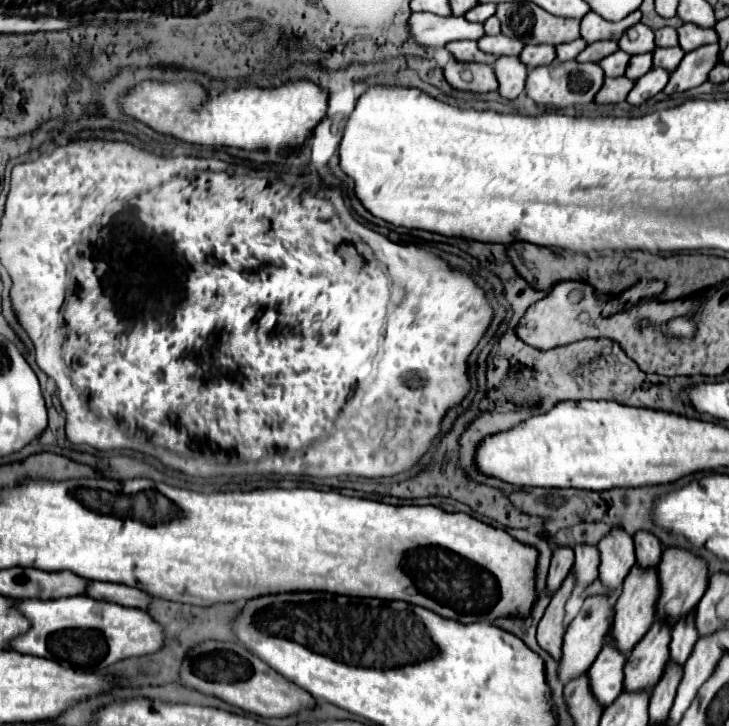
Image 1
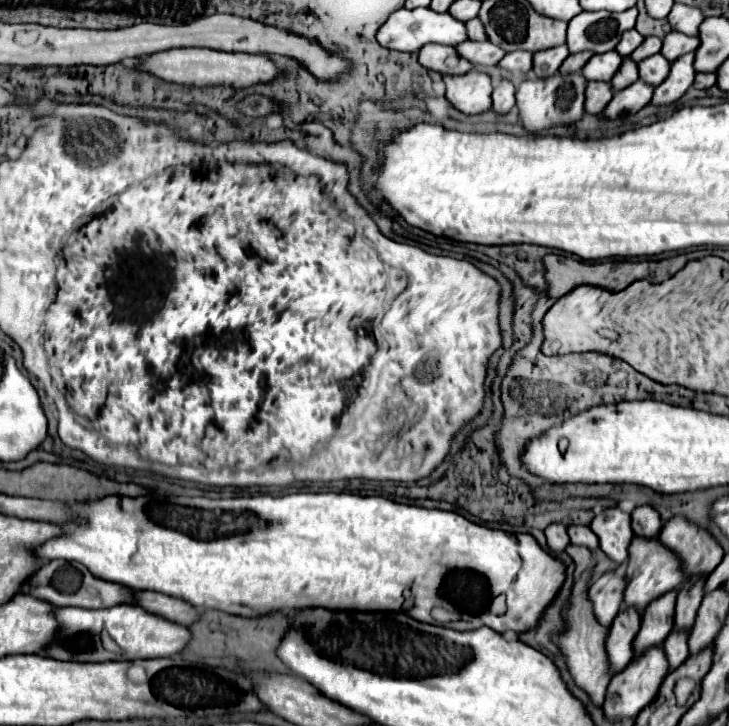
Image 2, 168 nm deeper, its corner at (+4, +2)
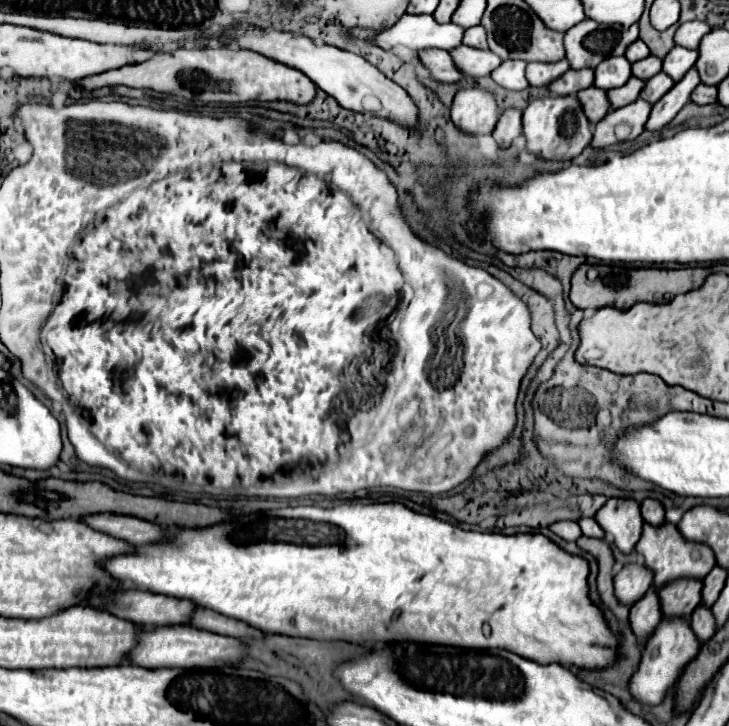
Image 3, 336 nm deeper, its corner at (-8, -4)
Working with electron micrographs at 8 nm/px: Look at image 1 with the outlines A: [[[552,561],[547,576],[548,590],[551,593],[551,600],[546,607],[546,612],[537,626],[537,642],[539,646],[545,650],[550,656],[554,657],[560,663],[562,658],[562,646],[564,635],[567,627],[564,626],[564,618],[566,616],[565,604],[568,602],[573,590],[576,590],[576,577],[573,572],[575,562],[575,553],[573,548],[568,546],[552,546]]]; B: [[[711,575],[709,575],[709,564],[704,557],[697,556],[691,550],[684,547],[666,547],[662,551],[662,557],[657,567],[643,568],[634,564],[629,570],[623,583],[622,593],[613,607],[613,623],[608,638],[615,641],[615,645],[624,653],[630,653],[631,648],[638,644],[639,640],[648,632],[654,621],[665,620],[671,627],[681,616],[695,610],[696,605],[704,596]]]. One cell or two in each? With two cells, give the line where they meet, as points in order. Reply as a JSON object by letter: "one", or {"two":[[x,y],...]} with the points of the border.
{"A":{"two":[[572,571],[566,575],[559,588],[551,595]]},"B":{"two":[[657,567],[660,593],[656,600],[656,620]]}}

